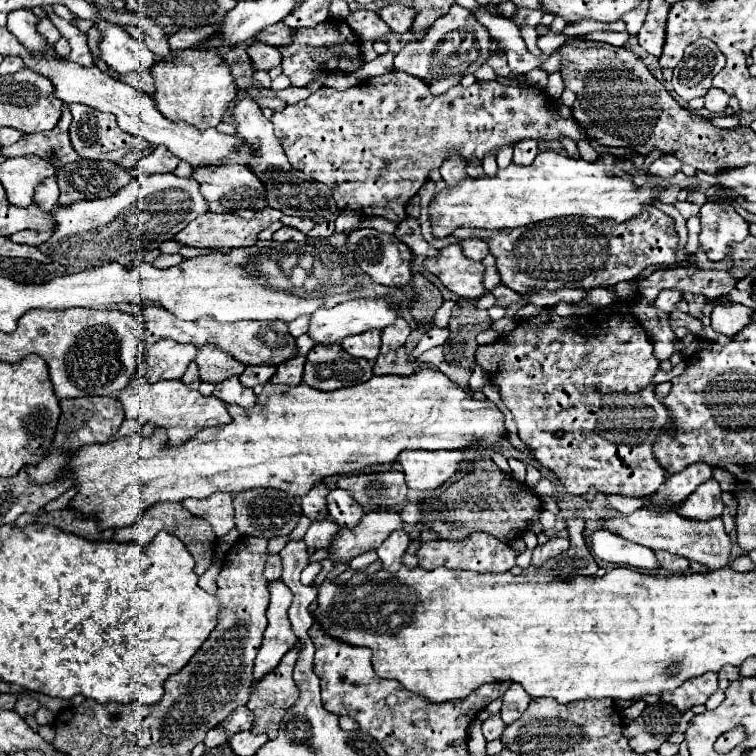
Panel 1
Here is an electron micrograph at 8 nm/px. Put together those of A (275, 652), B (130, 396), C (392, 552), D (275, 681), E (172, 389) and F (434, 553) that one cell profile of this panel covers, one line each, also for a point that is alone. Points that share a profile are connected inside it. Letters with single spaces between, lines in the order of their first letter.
A
B E
C
D
F

